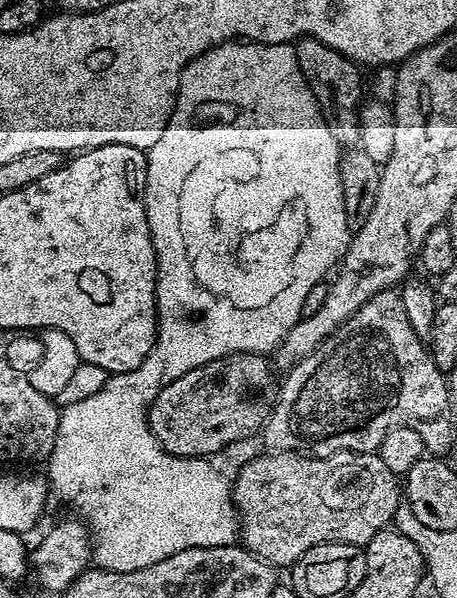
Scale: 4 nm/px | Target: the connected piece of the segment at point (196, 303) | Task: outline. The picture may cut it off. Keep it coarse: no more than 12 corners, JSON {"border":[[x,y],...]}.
{"border":[[289,43],[210,47],[146,151],[156,343],[60,411],[101,570],[238,538],[152,401],[271,355],[352,240]]}

